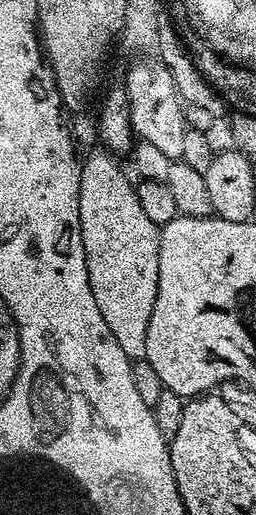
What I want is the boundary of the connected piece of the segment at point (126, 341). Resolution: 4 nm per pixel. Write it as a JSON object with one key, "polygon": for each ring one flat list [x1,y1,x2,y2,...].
{"polygon":[[104,150,94,155,84,156,81,163,81,180,79,181,79,221,83,249,87,261,87,277,91,293,95,293,95,305,111,329,111,337,119,341,119,349,127,353,131,361,143,359,147,353,147,325,151,321,151,309,155,309,155,293,159,285,159,241,161,227,143,213,139,206,136,186,121,172,112,154]]}

